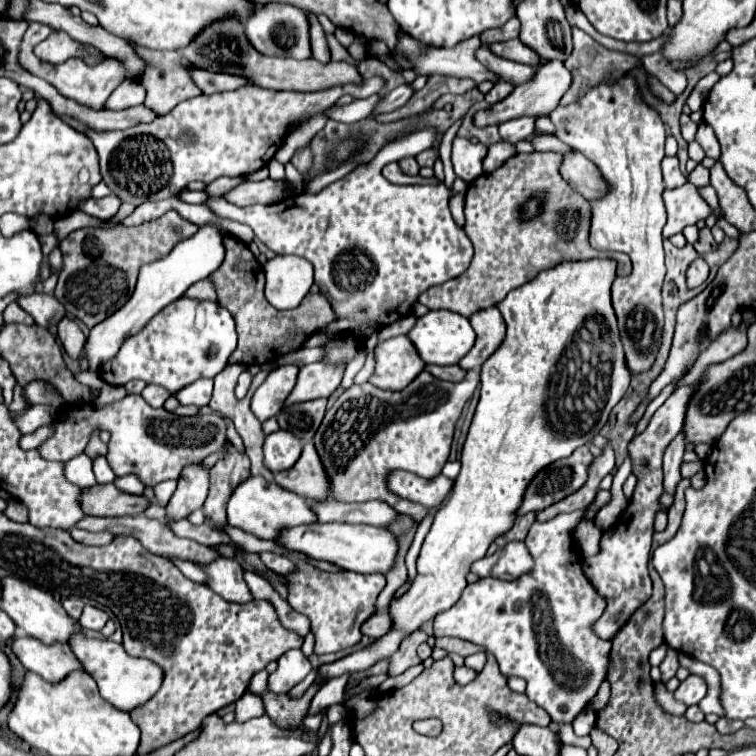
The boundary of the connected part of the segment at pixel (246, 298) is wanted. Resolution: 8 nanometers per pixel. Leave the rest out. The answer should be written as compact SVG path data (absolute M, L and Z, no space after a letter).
M223 235L223 245L225 245L225 261L215 273L211 273L209 279L217 291L217 303L225 307L237 323L239 345L233 357L237 355L239 357L231 359L231 363L259 365L265 361L275 361L281 355L299 349L311 333L315 333L317 329L337 319L331 309L331 303L321 293L315 293L315 295L309 293L297 309L277 311L263 295L263 283L265 283L263 271L255 255L249 251L249 247L233 235Z

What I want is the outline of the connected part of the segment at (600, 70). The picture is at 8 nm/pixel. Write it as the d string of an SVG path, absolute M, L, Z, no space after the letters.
M573 27L573 53L571 53L571 57L567 57L567 61L565 61L565 65L567 65L573 81L571 81L569 91L563 95L561 105L567 105L567 103L577 101L591 85L599 83L607 73L615 79L615 77L619 77L621 73L627 73L627 71L635 69L637 63L639 63L639 59L637 59L635 55L627 55L627 53L619 53L619 51L609 51L609 49L605 49L603 45L599 45L593 37L589 37L585 31L581 31L579 27Z

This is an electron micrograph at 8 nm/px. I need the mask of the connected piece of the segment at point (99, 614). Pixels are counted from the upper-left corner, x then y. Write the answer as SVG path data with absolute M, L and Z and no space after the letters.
M85 605L79 623L81 623L83 629L99 631L99 629L103 629L103 625L107 623L107 619L109 619L109 617L107 617L105 611L101 611L101 609L97 609L97 607L91 607L91 605Z

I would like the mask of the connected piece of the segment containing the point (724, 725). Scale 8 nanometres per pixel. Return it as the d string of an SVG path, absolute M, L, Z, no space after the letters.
M721 717L721 719L715 723L715 727L717 727L719 733L727 735L727 733L735 733L735 731L739 731L739 729L743 727L743 723L741 723L741 721L731 721L731 719Z

